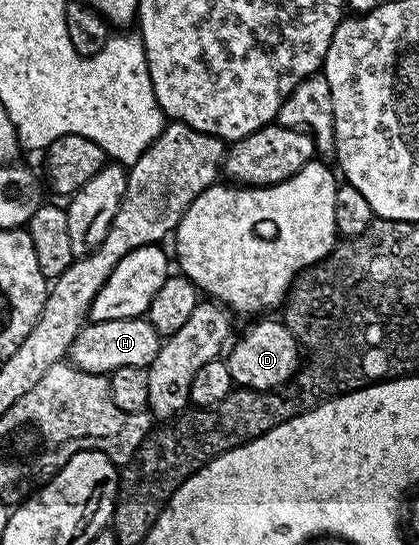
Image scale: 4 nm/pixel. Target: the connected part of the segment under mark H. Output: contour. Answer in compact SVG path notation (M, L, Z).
M145 316L132 319L108 319L107 321L90 321L83 324L78 337L72 343L68 354L69 364L80 371L109 375L120 367L146 369L160 351L163 338L159 337L156 327Z

